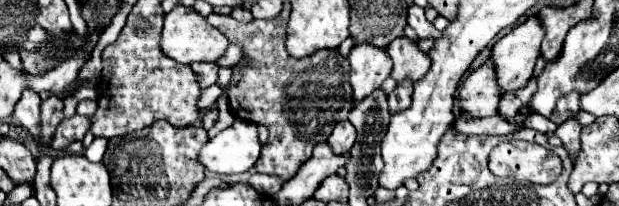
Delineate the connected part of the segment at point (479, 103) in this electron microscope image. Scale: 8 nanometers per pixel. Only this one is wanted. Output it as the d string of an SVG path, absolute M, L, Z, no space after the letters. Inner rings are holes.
M492 57L474 69L458 91L458 107L464 109L472 119L492 117L498 113L502 93L496 87L496 65Z

